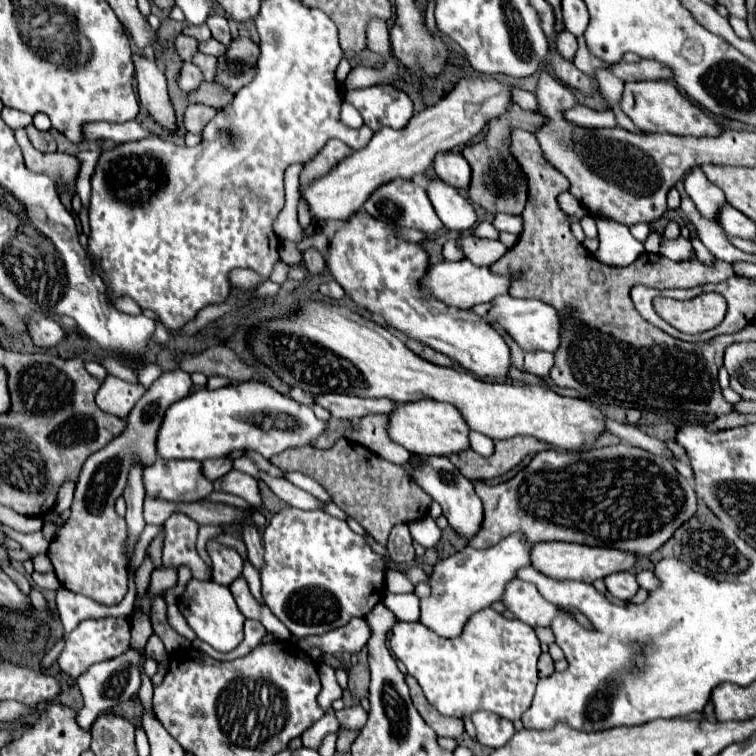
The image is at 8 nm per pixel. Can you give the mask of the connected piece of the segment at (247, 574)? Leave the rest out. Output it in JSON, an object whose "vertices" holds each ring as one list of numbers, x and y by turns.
{"vertices":[[245,560,245,568,243,568,243,578,247,580,249,584,249,590,251,594,263,604,263,598,261,598,261,586,259,586,259,572,249,564,249,560]]}

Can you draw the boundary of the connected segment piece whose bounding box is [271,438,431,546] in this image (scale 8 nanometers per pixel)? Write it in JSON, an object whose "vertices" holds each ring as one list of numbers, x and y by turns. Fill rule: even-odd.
{"vertices":[[341,438,333,448,291,448,291,452,281,452,273,456,271,462,281,470,297,470,313,480,317,480,333,498,333,502,353,520,357,520,381,546,385,546,389,532,395,524,421,520,429,512,431,496,407,480,405,466,397,466,377,456,369,448]]}

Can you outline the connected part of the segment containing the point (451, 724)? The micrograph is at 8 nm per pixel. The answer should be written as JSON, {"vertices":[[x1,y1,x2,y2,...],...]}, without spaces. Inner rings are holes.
{"vertices":[[407,676,407,684,409,684,411,698,413,698,413,704,415,704,417,712,435,730,437,736,459,738,465,732,463,720,455,720,453,716,439,716,439,712,435,712,435,708,431,708,431,704,427,704,427,698,423,696,423,692,421,692,421,688,419,688,419,684,413,676]]}

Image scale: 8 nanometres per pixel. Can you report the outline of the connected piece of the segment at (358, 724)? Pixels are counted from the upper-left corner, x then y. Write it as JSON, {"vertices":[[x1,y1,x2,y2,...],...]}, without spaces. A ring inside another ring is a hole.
{"vertices":[[351,706,343,708,337,712,337,718,341,722,341,728,351,728,351,730,361,730,367,722,367,710,363,706]]}

